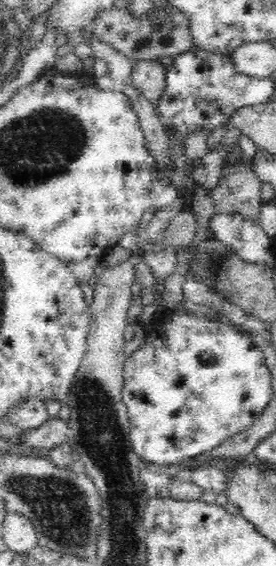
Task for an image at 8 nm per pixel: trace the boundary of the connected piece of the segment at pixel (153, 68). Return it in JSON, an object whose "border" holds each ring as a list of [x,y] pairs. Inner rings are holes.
{"border":[[[145,59],[140,66],[134,70],[132,80],[135,87],[142,90],[143,95],[151,102],[159,100],[165,93],[167,87],[168,67],[157,59]]]}

